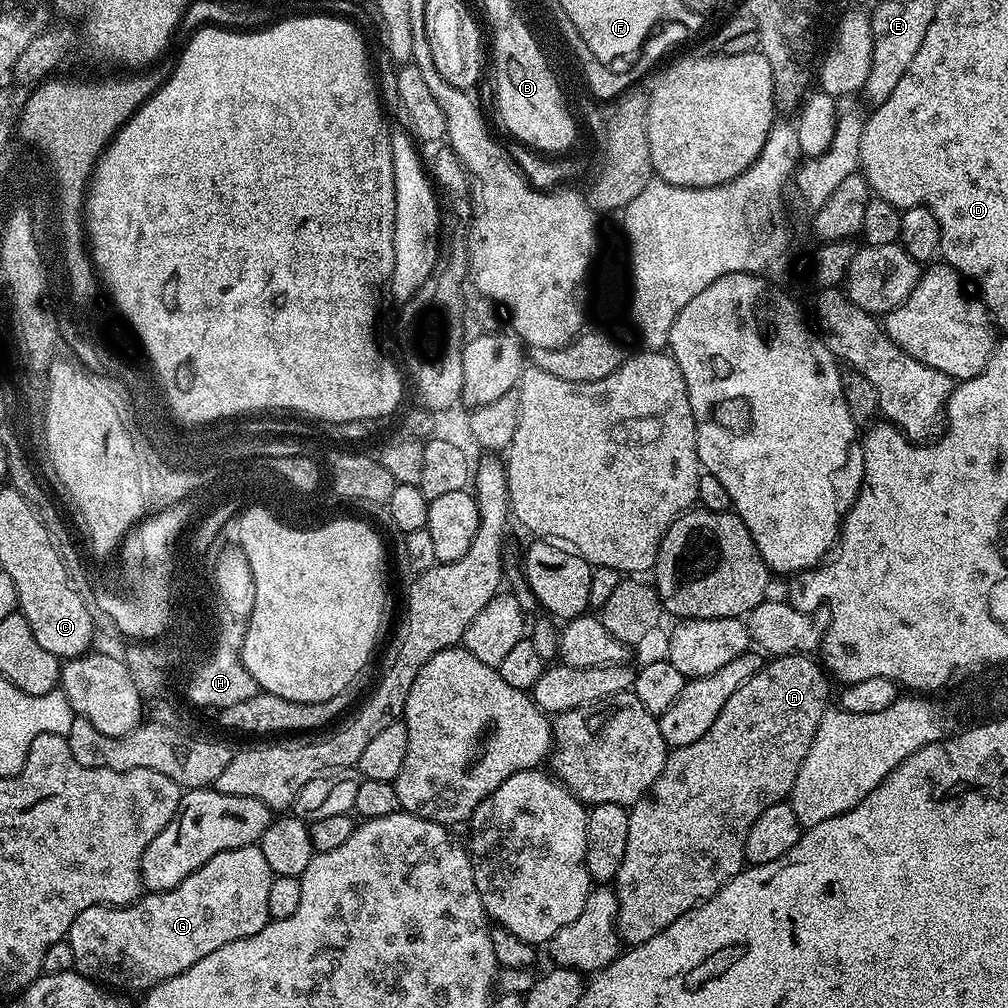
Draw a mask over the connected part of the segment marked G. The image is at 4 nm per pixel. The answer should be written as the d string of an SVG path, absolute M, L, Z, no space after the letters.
M247 844L222 854L214 854L194 874L190 874L177 886L159 894L144 894L140 899L123 906L95 904L90 910L82 910L70 926L67 934L70 950L74 950L75 971L112 990L129 988L137 994L166 982L182 970L190 970L194 962L222 950L226 942L238 942L238 938L250 938L267 926L270 919L270 882L273 874L266 857L256 844Z

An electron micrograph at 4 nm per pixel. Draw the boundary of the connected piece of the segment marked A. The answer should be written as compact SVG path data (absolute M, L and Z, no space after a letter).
M808 654L778 656L769 659L756 671L754 678L750 678L750 682L742 682L742 686L738 686L738 690L734 690L734 694L730 694L726 706L722 706L722 714L718 714L718 718L714 718L714 726L710 726L710 730L706 730L706 734L702 734L702 738L698 738L698 742L690 742L690 746L678 746L669 751L662 774L658 774L658 778L644 793L644 797L631 805L628 813L626 854L622 854L622 866L618 866L618 874L614 881L614 891L618 902L616 931L619 932L620 939L625 945L641 944L654 938L654 934L666 930L666 926L670 926L670 922L674 922L690 909L700 907L719 888L726 886L726 882L730 882L730 878L737 876L745 867L744 847L746 846L746 834L750 834L750 826L754 826L754 822L762 814L762 810L775 804L783 804L791 797L794 778L798 778L802 758L806 758L806 754L810 750L810 742L814 742L818 722L822 722L822 714L830 704L830 700L828 700L829 677L826 675L825 669L817 661L816 665L812 659L813 657Z

